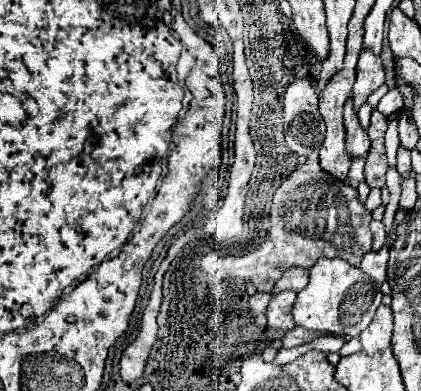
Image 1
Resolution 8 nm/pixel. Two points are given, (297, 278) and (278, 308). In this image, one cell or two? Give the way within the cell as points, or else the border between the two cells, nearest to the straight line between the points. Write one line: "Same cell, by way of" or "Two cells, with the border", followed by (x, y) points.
Two cells, with the border (273, 295), (277, 295), (279, 292), (285, 290), (292, 290), (297, 293)

